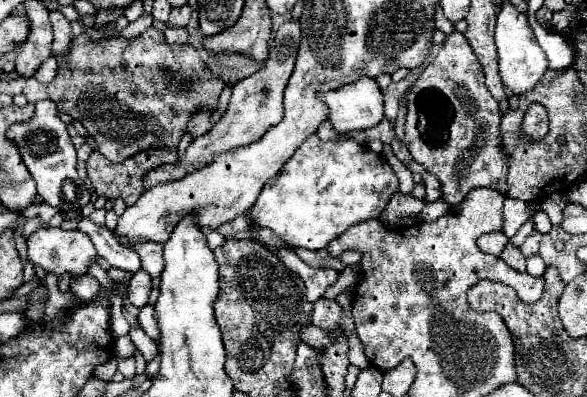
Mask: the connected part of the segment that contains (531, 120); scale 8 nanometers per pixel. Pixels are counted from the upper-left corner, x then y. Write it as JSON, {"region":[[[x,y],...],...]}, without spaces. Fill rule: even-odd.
{"region":[[[533,103],[523,117],[521,135],[537,141],[543,139],[545,133],[547,133],[547,113],[545,109],[541,109],[541,103]]]}

